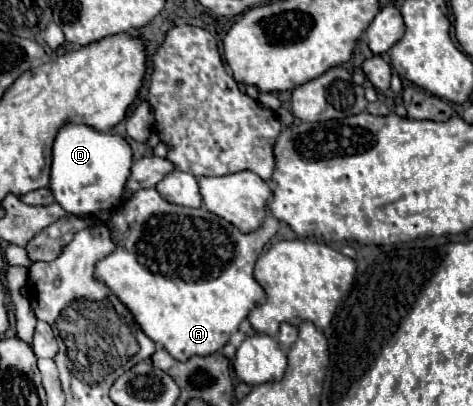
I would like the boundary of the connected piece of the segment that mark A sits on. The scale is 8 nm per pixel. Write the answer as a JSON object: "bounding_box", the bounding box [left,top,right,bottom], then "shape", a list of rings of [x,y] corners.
{"bounding_box":[96,188,280,362],"shape":[[[142,188],[134,192],[108,220],[116,250],[96,264],[96,280],[106,284],[116,298],[130,310],[142,332],[162,344],[178,362],[192,356],[210,356],[218,352],[238,330],[240,322],[258,304],[266,302],[262,286],[254,280],[252,270],[264,244],[278,232],[280,220],[268,216],[256,232],[242,234],[230,222],[214,216],[206,208],[184,208],[164,200],[156,188]]]}

